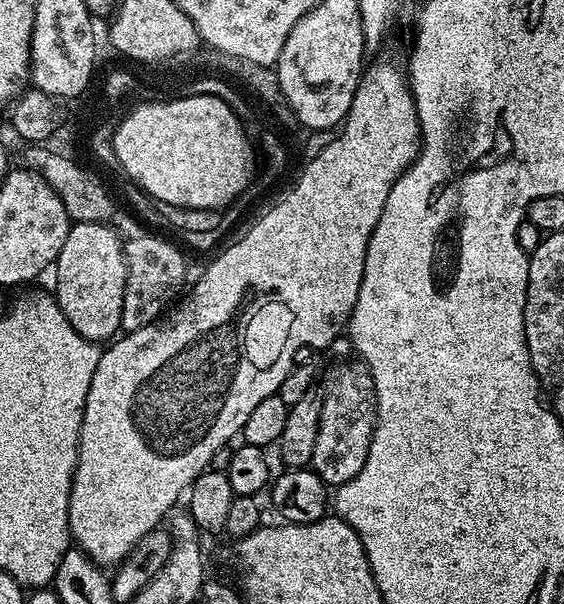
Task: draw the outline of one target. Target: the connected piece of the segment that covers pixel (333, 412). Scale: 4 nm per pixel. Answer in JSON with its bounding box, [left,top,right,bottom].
[309,361,375,488]

